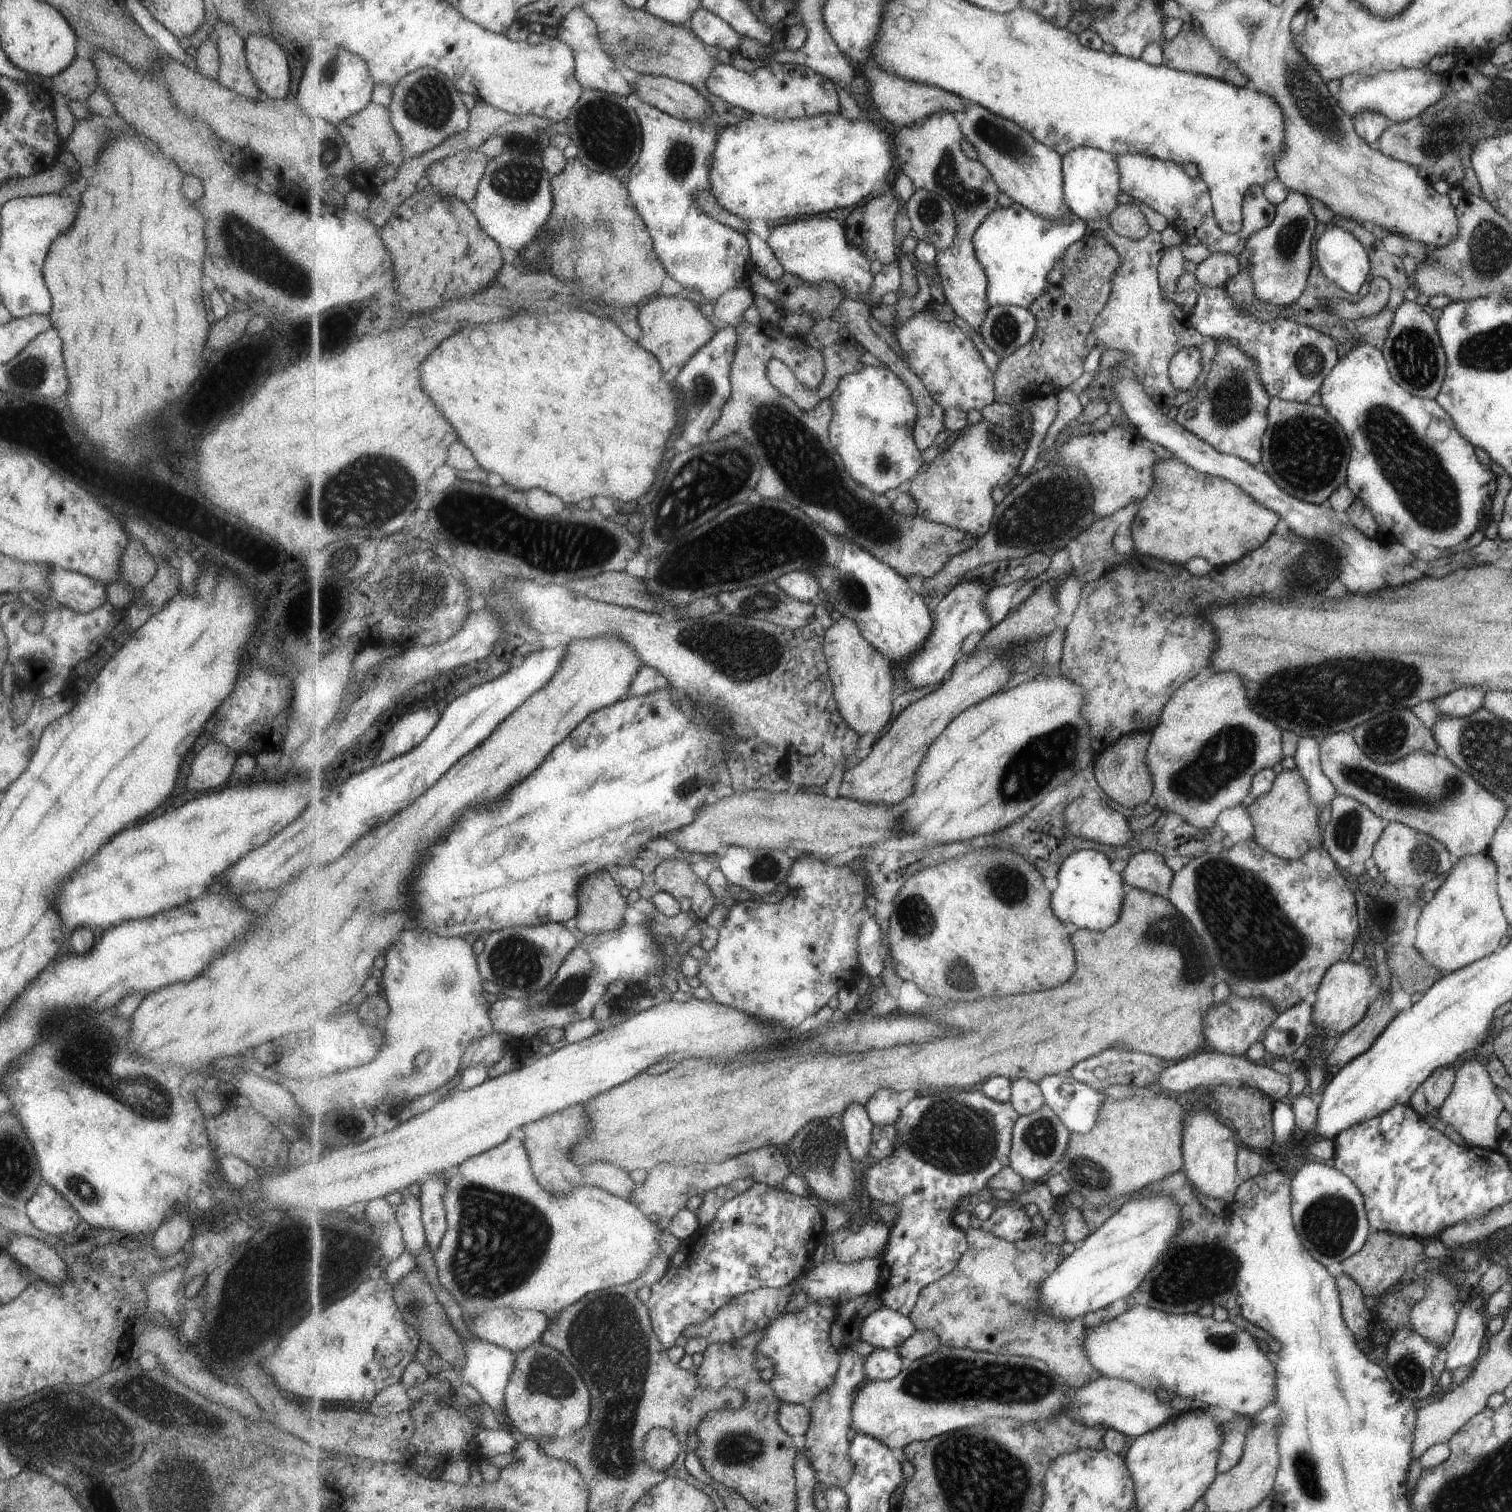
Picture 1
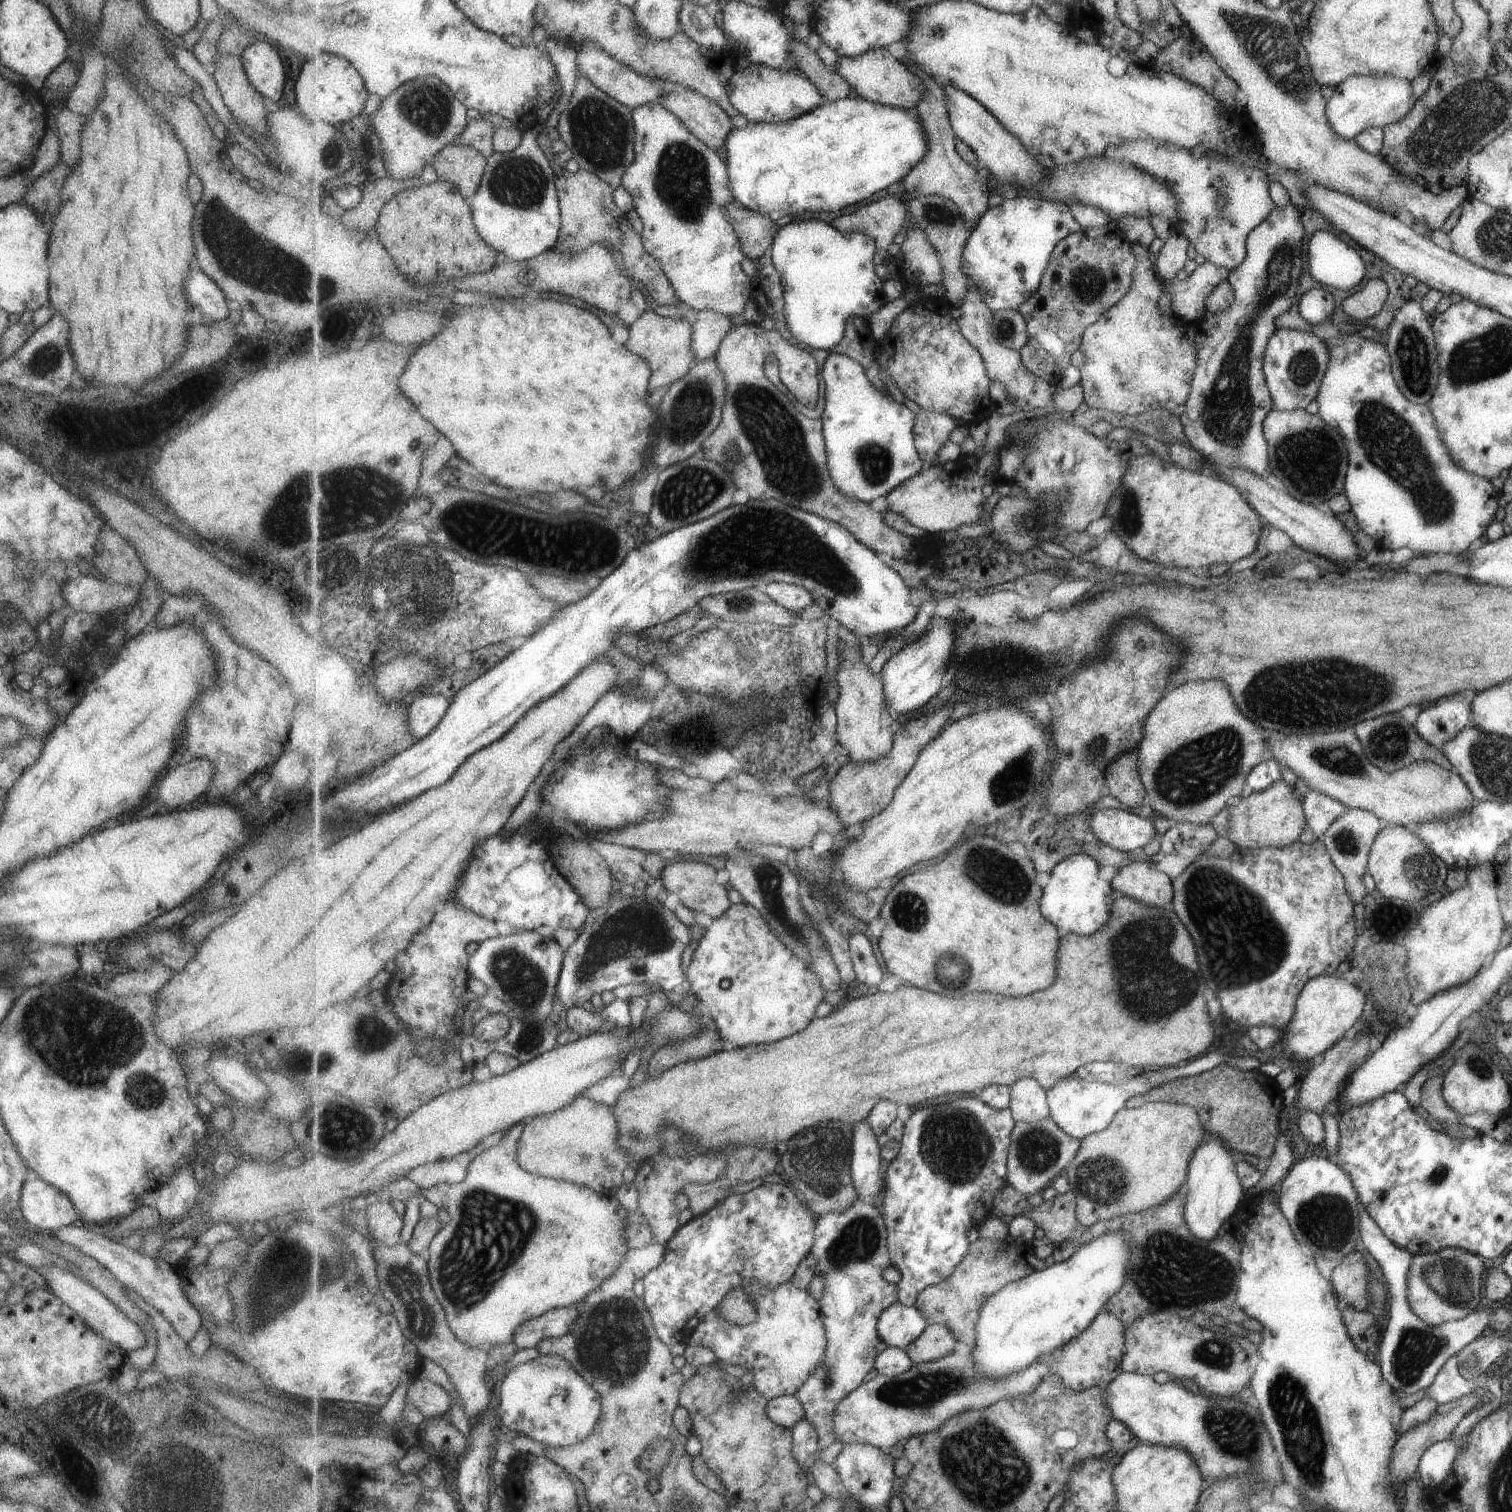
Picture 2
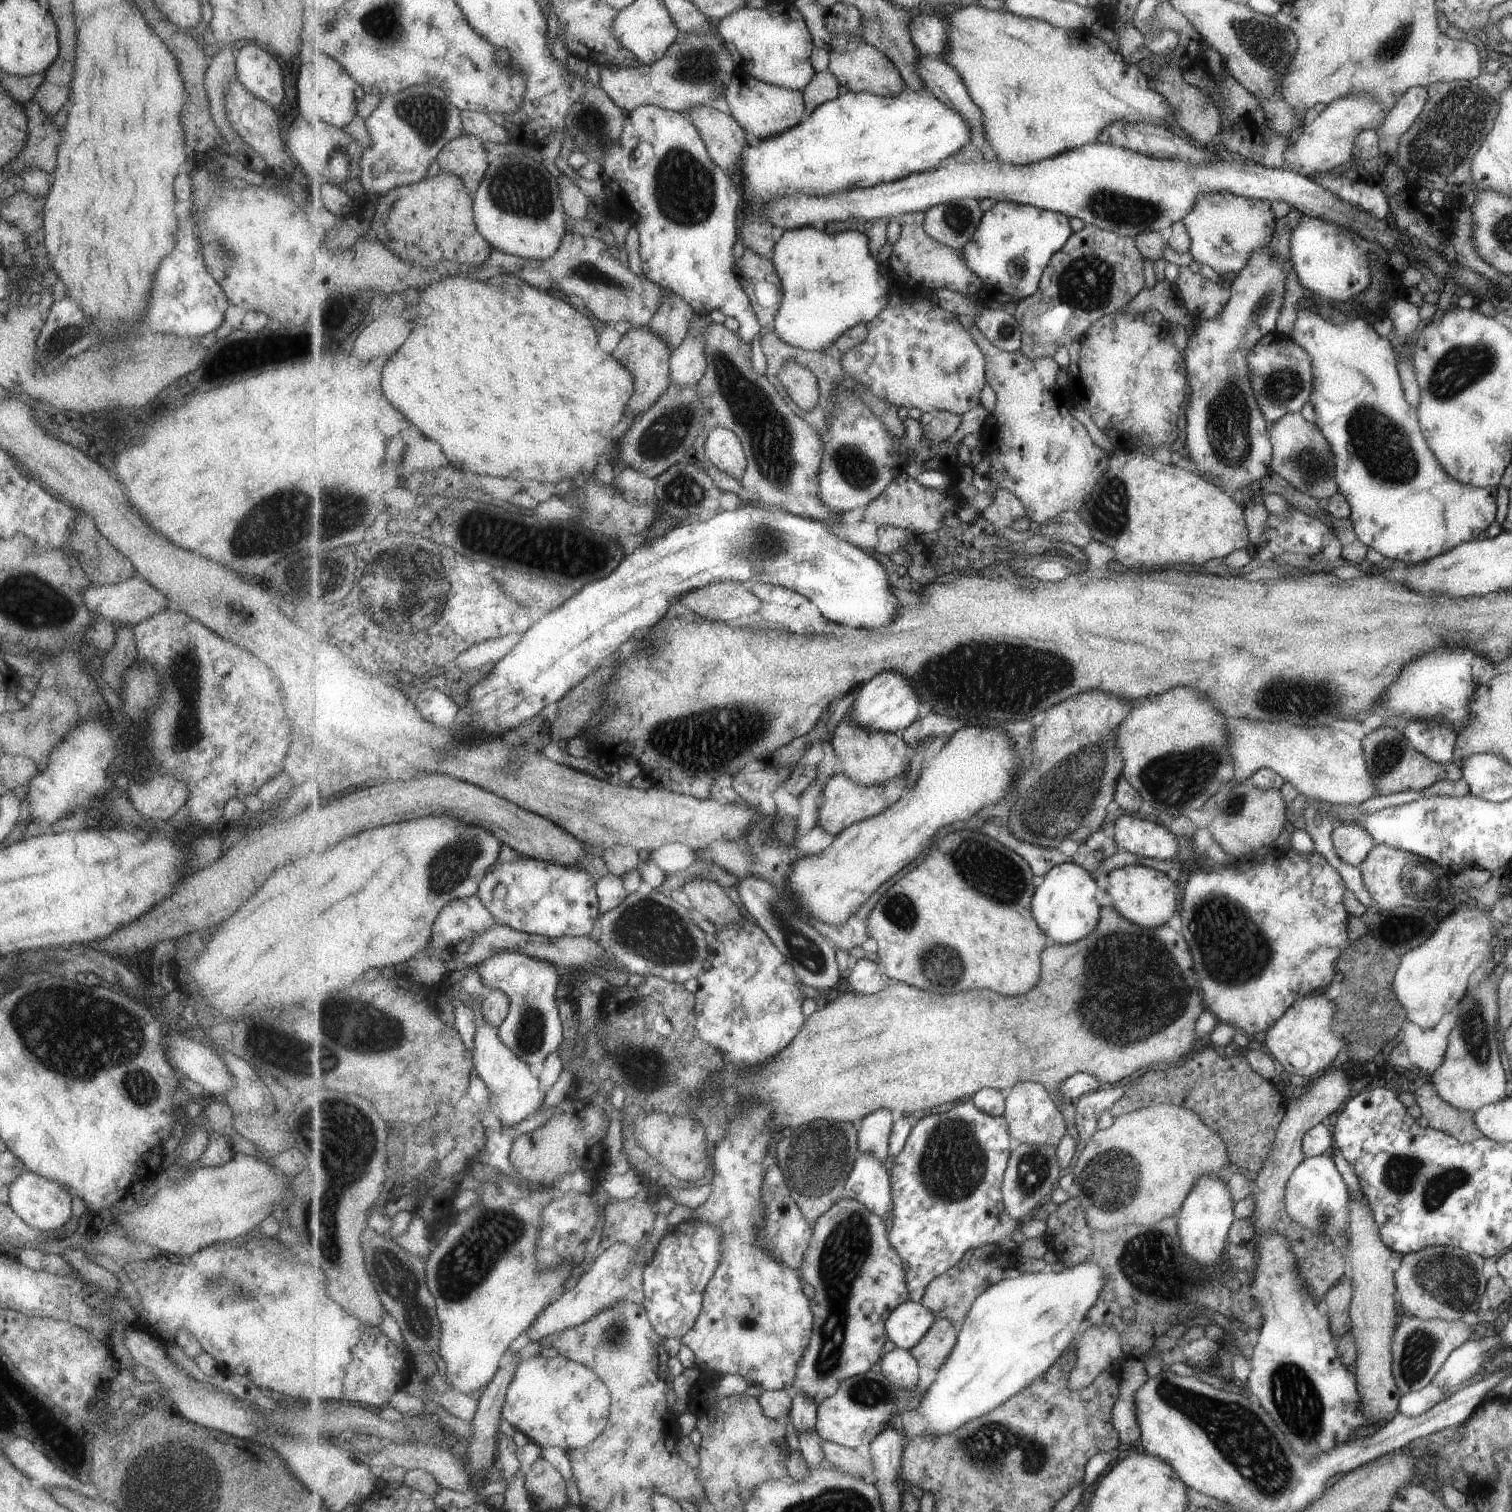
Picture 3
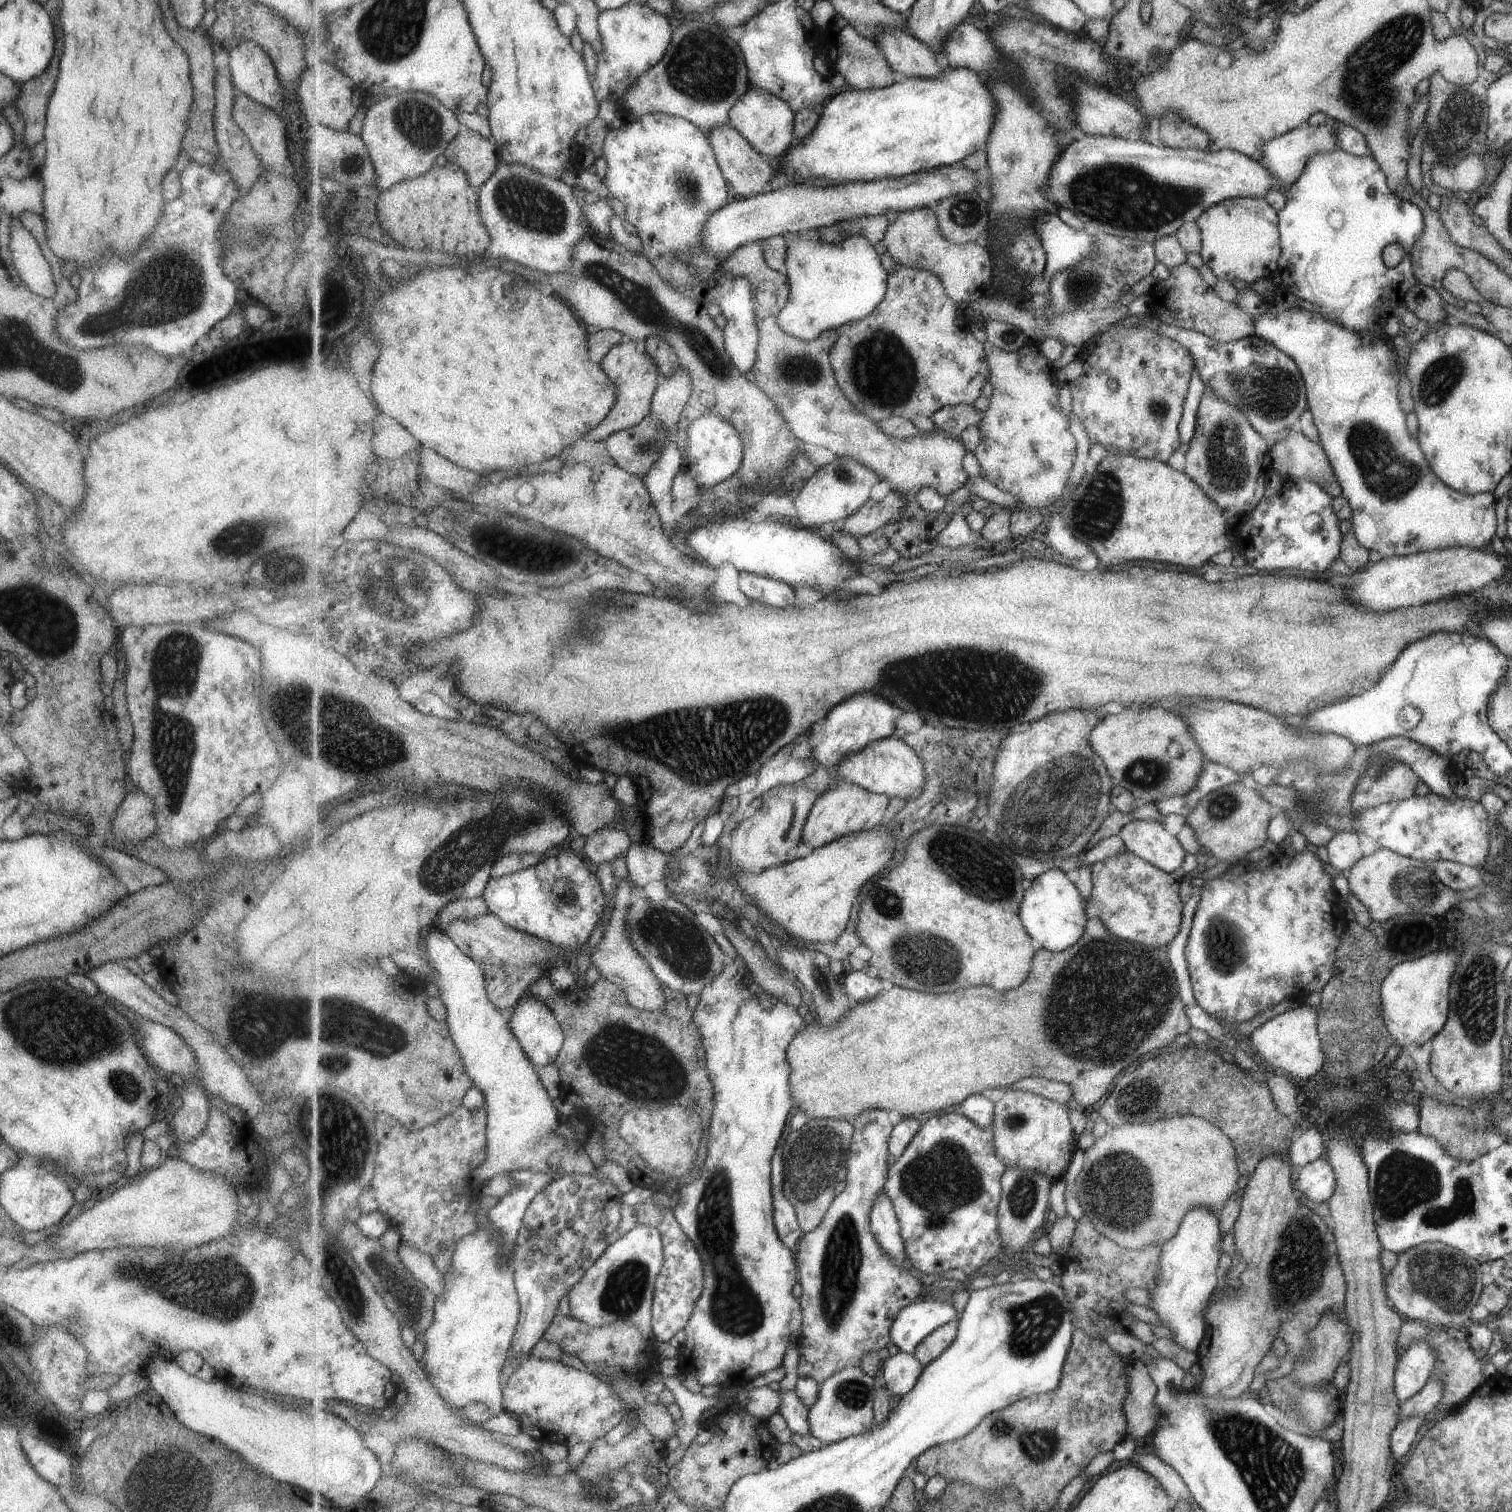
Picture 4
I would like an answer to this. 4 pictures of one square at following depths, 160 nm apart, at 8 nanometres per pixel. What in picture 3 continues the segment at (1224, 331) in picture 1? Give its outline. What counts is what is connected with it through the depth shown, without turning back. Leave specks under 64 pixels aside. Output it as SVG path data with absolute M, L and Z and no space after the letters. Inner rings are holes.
M1274 332L1259 338L1259 341L1247 350L1246 366L1259 411L1262 412L1263 418L1267 418L1270 426L1287 414L1301 411L1303 405L1309 401L1310 391L1313 389L1310 356L1285 335Z

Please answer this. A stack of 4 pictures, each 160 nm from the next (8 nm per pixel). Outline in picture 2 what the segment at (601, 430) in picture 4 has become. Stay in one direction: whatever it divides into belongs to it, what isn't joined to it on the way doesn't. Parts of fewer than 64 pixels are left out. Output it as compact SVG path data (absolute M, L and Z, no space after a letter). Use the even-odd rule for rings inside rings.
M657 310L644 312L631 325L627 348L650 362L653 376L650 392L661 386L670 386L680 378L687 376L695 364L696 354L692 347L694 337L693 325L680 317L659 316Z

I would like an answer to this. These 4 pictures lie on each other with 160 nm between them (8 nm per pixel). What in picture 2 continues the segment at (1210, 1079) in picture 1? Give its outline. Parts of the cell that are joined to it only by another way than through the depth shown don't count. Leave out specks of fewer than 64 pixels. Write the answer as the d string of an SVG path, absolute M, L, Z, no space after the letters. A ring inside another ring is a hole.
M1142 1070L1133 1076L1123 1077L1113 1084L1109 1084L1109 1082L1089 1082L1073 1076L1059 1079L1053 1088L1047 1090L1051 1117L1059 1124L1061 1130L1065 1130L1069 1136L1078 1139L1084 1139L1093 1133L1104 1131L1114 1119L1115 1112L1123 1107L1123 1103L1129 1097L1142 1095L1149 1089L1177 1080L1177 1078L1170 1081L1155 1080L1155 1078L1147 1076L1146 1073L1147 1070Z

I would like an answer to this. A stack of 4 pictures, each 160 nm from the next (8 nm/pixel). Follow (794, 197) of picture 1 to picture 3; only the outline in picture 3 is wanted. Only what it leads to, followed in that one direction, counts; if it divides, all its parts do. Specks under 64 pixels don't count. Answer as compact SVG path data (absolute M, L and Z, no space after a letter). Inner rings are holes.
M906 88L901 94L882 96L877 94L872 94L871 92L864 91L861 93L853 91L844 91L842 95L835 98L822 106L819 106L808 120L801 122L799 126L791 130L785 130L783 134L773 138L767 138L761 142L755 142L751 139L752 143L747 146L747 152L744 156L744 165L741 168L742 176L744 177L744 191L746 193L746 198L761 198L763 203L771 202L775 198L785 198L785 196L791 196L795 192L803 192L804 194L809 194L810 196L828 196L838 193L839 190L852 190L853 188L872 188L873 186L878 186L881 184L886 184L887 182L896 182L910 176L914 173L923 173L925 171L933 171L940 166L950 162L954 154L959 150L970 144L971 136L973 137L973 132L971 132L971 122L967 122L967 118L958 112L953 110L953 108L941 99L937 98L935 94L932 94L928 89L923 88L923 90L912 90L911 88Z

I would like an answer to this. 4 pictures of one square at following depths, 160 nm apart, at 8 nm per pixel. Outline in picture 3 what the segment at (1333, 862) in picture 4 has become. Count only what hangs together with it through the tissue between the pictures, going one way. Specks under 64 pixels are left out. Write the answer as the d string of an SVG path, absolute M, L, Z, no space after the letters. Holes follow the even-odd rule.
M1355 822L1339 824L1330 835L1336 856L1347 865L1357 867L1374 849L1374 840Z

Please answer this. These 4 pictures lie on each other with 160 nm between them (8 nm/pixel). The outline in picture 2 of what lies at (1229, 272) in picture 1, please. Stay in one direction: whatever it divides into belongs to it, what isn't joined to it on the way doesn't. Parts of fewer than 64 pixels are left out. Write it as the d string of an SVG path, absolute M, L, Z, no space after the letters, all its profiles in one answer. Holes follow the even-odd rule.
M1204 261L1183 281L1165 281L1164 288L1171 296L1171 312L1181 322L1205 318L1205 299L1220 282L1228 278L1226 268Z

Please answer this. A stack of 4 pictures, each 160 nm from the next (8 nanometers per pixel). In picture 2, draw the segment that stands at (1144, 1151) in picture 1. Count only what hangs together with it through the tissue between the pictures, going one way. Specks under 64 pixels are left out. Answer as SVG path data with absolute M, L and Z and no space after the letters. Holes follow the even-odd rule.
M1157 1101L1135 1108L1121 1107L1104 1131L1082 1139L1079 1152L1065 1168L1072 1191L1076 1194L1078 1219L1086 1227L1090 1227L1099 1221L1110 1221L1119 1215L1138 1213L1169 1200L1177 1190L1183 1189L1190 1158L1206 1138L1198 1111L1192 1106Z

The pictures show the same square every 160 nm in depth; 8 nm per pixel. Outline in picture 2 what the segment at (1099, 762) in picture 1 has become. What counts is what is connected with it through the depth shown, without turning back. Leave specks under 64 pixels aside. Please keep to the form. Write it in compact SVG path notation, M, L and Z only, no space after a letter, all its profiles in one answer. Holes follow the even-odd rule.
M1138 748L1129 749L1126 753L1118 754L1106 768L1106 784L1110 794L1129 808L1137 807L1145 796L1136 767L1137 757Z

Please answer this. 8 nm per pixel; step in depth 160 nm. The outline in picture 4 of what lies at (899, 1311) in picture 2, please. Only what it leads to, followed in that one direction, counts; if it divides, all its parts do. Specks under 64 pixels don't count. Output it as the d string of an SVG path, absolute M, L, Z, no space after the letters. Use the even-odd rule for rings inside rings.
M919 1298L906 1306L892 1326L893 1343L901 1350L914 1354L916 1346L940 1326L951 1322L957 1310L949 1303Z

